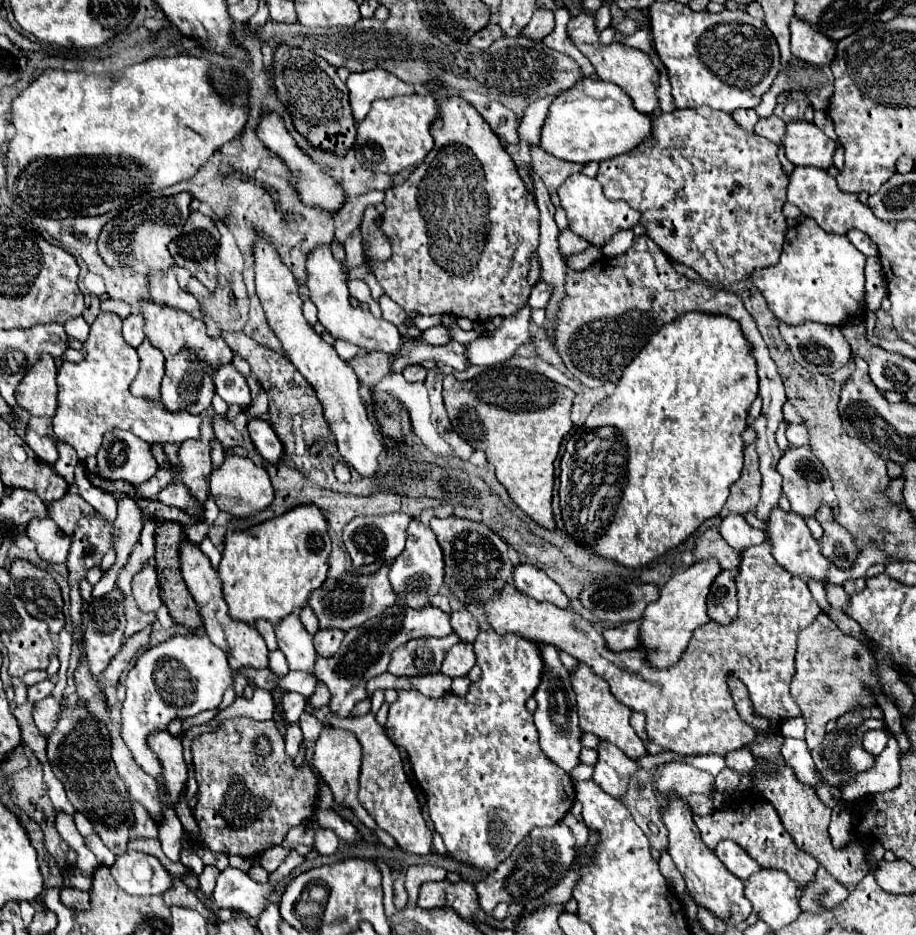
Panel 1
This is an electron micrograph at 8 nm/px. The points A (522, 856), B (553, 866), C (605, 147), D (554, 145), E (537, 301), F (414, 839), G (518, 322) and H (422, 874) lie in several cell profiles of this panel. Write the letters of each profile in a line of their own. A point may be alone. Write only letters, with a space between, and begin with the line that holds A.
A B
C D
E
F
G
H

